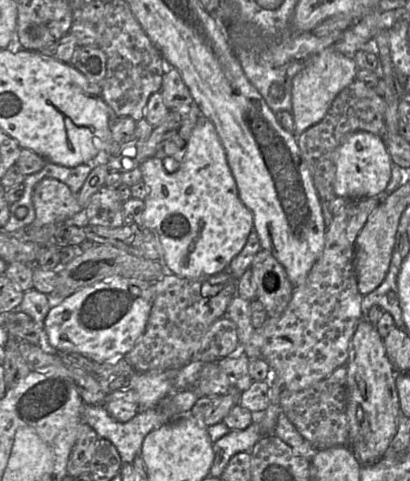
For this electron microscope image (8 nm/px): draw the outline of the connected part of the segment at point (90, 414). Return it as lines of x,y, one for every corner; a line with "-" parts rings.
84,403
82,418
100,439
114,444
121,461
127,464
132,464
135,457
140,455
145,437
165,424
165,416
156,408
141,411
128,422
122,423
110,416
104,405

